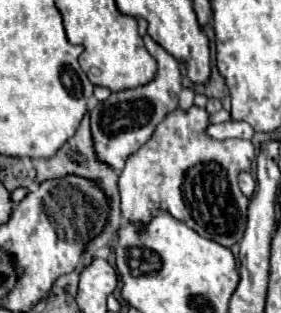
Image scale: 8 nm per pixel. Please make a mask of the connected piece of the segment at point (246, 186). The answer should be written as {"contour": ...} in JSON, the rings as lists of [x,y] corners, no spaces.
{"contour":[[[243,172],[243,174],[239,176],[239,188],[241,188],[241,192],[243,192],[247,198],[251,198],[253,192],[255,192],[255,180],[253,180],[253,176],[247,174],[247,172]]]}

